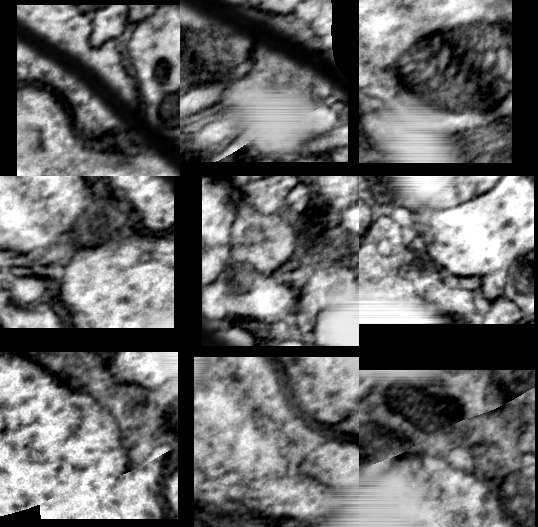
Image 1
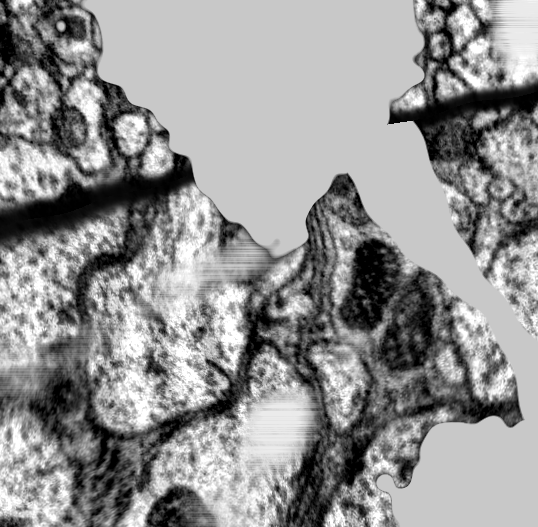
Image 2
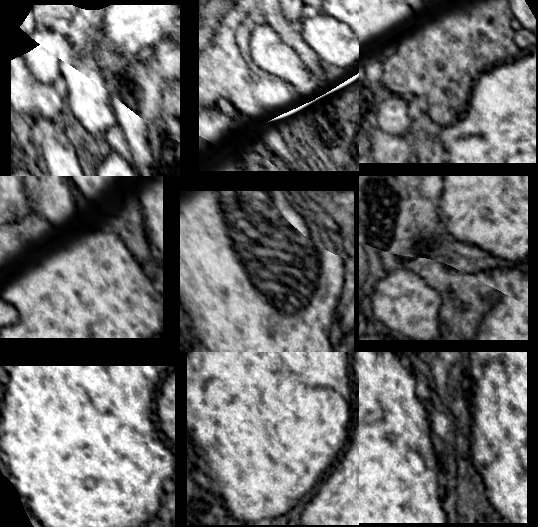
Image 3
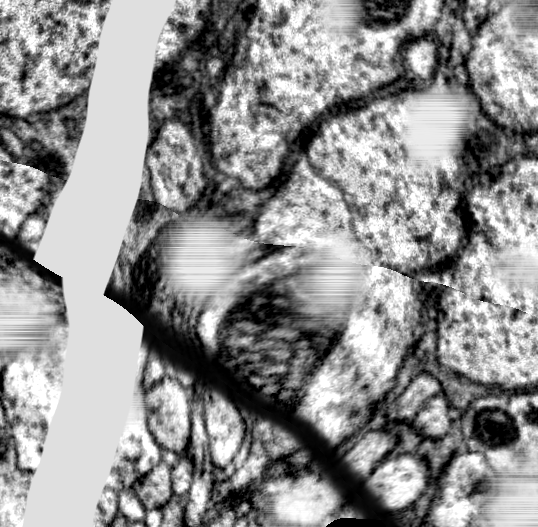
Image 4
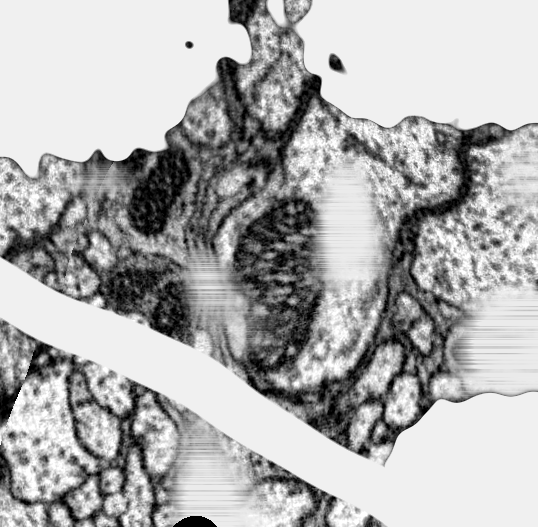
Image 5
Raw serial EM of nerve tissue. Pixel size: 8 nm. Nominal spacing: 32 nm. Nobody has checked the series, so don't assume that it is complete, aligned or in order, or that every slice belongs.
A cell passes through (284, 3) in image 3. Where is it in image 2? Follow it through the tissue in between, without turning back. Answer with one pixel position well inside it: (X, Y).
(438, 45)

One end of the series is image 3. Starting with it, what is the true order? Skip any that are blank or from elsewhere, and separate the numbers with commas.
3, 4, 1, 5, 2

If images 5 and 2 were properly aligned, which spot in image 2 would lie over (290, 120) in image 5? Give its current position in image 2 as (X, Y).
(252, 359)

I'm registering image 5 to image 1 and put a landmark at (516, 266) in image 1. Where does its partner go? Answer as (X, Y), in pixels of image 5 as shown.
(1, 463)

